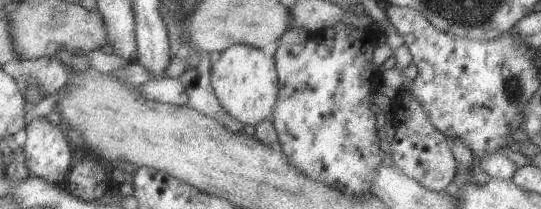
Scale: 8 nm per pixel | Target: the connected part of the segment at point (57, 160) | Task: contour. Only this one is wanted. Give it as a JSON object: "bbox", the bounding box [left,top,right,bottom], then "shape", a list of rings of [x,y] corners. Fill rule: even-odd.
{"bbox":[23,117,71,187],"shape":[[[45,117],[33,119],[25,125],[27,141],[23,145],[23,161],[31,171],[31,177],[47,179],[53,185],[65,187],[71,149],[67,145],[65,127],[51,125]]]}

